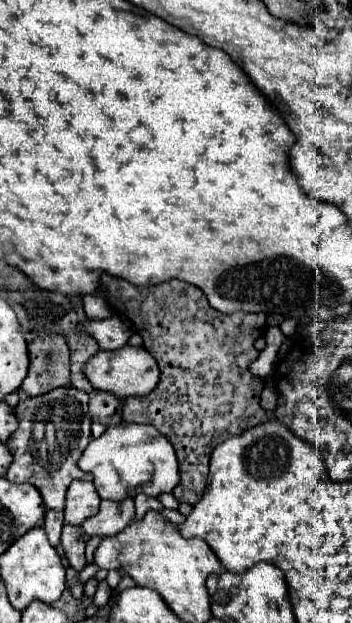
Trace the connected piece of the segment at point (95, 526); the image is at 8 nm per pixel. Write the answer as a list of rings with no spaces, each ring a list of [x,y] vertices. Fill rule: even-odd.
[[[131,498],[113,502],[113,500],[101,500],[101,510],[97,516],[83,522],[83,530],[87,536],[113,536],[121,532],[133,518],[133,504]]]

